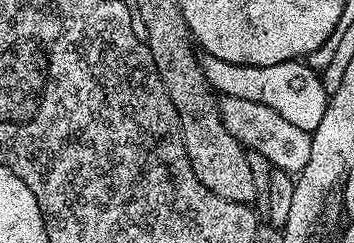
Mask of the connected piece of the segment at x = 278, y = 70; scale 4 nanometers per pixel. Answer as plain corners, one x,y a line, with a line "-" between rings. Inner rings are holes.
204,52
200,56
200,65
213,92
221,97
233,96
265,103
301,130
316,132
318,122
322,122
322,114
326,114
329,94
323,88
321,73
312,69
303,59
278,62
274,66
250,66
222,62
222,58
214,58
214,54

